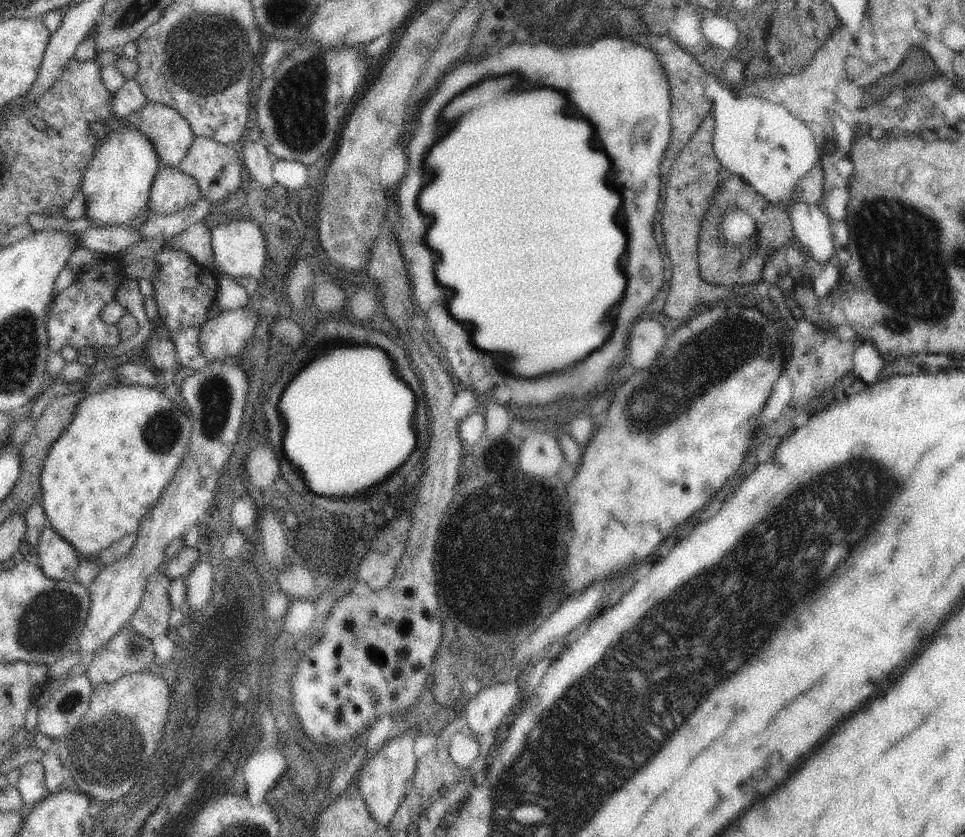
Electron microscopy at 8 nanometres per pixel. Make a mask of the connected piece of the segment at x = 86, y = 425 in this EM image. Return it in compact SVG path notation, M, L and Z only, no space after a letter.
M116 385L88 395L75 408L75 416L45 458L41 472L41 498L48 526L75 551L97 558L113 542L138 533L141 522L169 487L187 455L192 421L174 407L159 386Z

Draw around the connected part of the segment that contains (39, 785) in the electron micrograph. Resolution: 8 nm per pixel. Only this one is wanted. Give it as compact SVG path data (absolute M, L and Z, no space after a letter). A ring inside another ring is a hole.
M27 762L20 768L17 789L27 808L42 802L50 793L45 785L45 768L42 763Z

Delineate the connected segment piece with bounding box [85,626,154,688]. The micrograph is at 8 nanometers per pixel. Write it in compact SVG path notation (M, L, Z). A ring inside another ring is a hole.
M124 627L116 636L112 637L102 648L99 648L90 662L86 673L91 684L98 687L102 683L110 684L121 679L122 676L148 669L154 660L152 641L138 634L132 627Z

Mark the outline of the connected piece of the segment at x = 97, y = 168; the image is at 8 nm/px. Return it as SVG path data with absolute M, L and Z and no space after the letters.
M115 126L98 145L82 177L81 195L86 207L85 218L98 228L129 225L145 212L150 187L158 172L159 158L155 147L137 129L116 129Z

